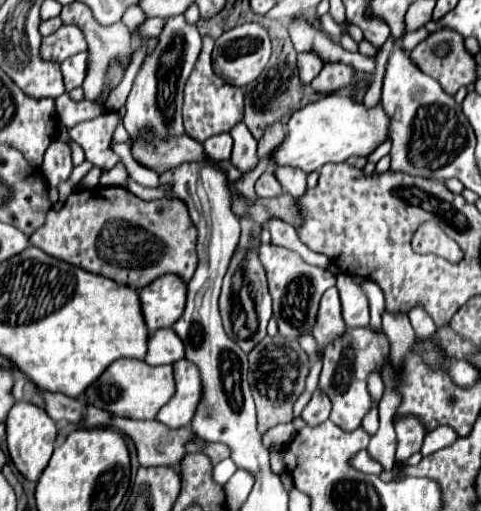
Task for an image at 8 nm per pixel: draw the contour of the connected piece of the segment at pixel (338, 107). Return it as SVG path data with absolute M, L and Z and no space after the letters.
M330 94L296 110L288 120L288 136L270 154L278 166L300 168L306 174L320 170L326 162L344 162L350 156L368 156L388 138L388 116L382 106L366 110L352 102L350 94Z

